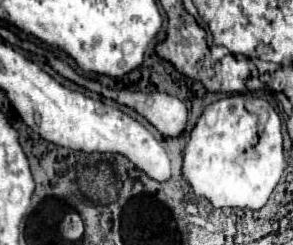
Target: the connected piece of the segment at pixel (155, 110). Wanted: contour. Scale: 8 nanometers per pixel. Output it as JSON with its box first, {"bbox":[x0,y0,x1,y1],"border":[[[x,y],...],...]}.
{"bbox":[99,85,187,137],"border":[[[99,85],[105,97],[135,109],[165,137],[177,137],[187,125],[187,107],[167,93],[131,93],[125,89],[109,89]]]}

